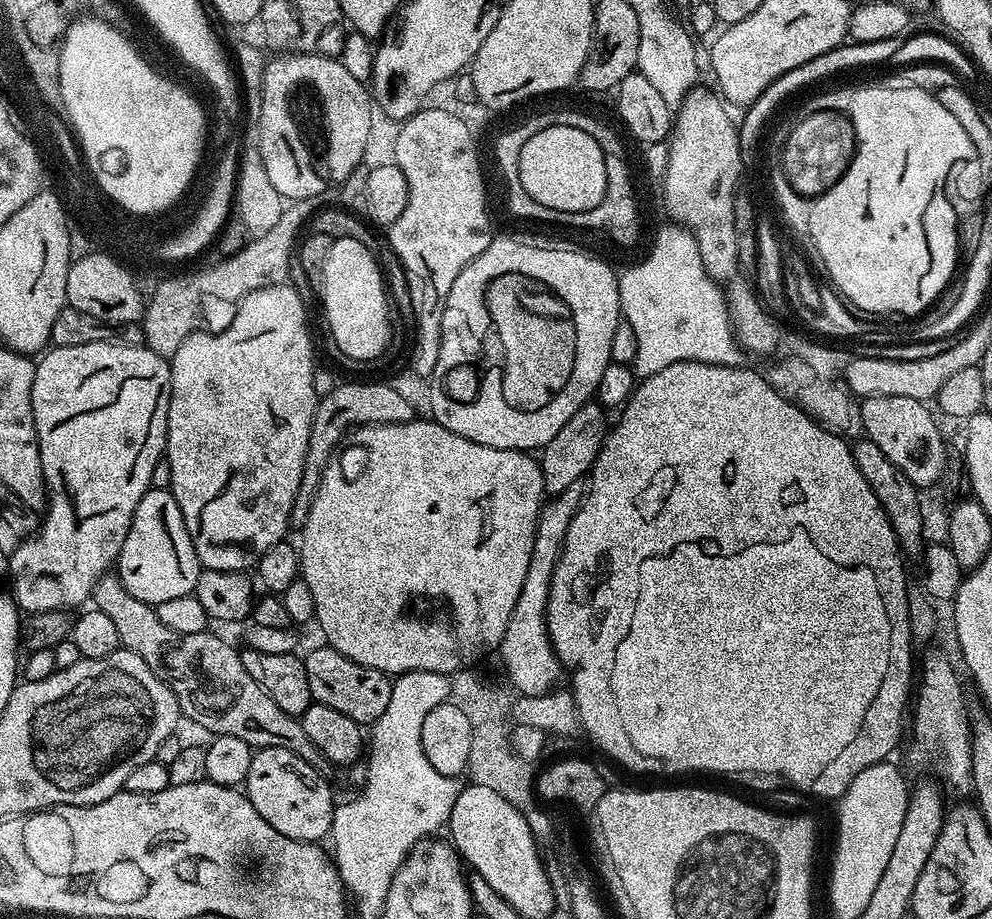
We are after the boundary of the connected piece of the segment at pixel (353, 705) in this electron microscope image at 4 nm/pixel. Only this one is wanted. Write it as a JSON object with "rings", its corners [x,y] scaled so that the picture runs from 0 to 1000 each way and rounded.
{"rings":[[[330,703],[317,706],[311,714],[305,715],[305,719],[308,725],[308,742],[313,742],[313,755],[318,765],[342,773],[344,777],[349,777],[349,781],[364,790],[374,790],[381,781],[385,781],[395,754],[395,740],[391,732],[365,725],[349,716],[349,712]]]}

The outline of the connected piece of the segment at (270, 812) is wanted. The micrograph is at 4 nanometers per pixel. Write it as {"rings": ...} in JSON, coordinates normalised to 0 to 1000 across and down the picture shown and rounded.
{"rings":[[[263,814],[252,829],[248,865],[250,871],[288,912],[323,916],[335,904],[337,869],[335,857],[323,845],[324,837],[317,831],[309,831],[300,820],[283,814]]]}

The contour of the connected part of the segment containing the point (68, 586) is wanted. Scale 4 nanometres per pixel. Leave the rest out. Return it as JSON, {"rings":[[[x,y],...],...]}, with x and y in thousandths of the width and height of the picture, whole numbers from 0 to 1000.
{"rings":[[[100,370],[99,372],[91,372],[87,376],[67,376],[66,379],[52,376],[35,393],[35,398],[36,406],[32,421],[32,449],[38,472],[38,485],[42,494],[44,527],[48,530],[48,547],[36,582],[21,587],[17,591],[20,593],[13,598],[12,605],[7,606],[7,626],[12,627],[12,637],[10,637],[12,651],[16,654],[16,661],[24,668],[46,665],[64,666],[74,664],[73,662],[77,661],[77,663],[80,663],[82,661],[80,657],[92,650],[95,638],[112,619],[109,617],[112,614],[114,617],[120,610],[123,590],[127,590],[127,581],[131,577],[135,555],[139,555],[139,546],[143,546],[143,542],[153,530],[155,507],[159,507],[159,503],[167,492],[169,443],[173,428],[173,402],[170,393],[153,382],[152,379],[140,374],[122,374],[112,370]]]}

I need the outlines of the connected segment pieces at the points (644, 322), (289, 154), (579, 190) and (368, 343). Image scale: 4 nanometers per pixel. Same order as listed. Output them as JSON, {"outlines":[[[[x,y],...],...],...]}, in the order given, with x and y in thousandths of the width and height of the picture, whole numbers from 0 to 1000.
{"outlines":[[[[689,246],[680,247],[667,249],[662,255],[653,280],[646,287],[639,288],[630,300],[628,297],[624,301],[625,338],[628,347],[639,355],[639,363],[643,367],[639,404],[645,411],[663,407],[663,403],[671,403],[671,398],[684,392],[731,396],[737,400],[747,395],[748,380],[738,361],[738,347],[734,344],[734,328],[730,314],[712,294],[698,254]]],[[[320,55],[275,61],[267,72],[260,138],[260,156],[268,190],[272,193],[276,207],[280,207],[287,219],[323,215],[335,199],[345,199],[362,181],[371,161],[371,151],[375,148],[377,113],[368,88],[356,85],[338,61],[325,61]]],[[[554,137],[538,146],[522,172],[522,189],[530,211],[553,232],[590,231],[611,211],[611,166],[595,146],[579,137]]],[[[352,257],[335,262],[333,276],[329,276],[326,299],[329,318],[325,330],[331,361],[345,384],[357,391],[378,393],[386,388],[396,359],[391,347],[393,330],[388,297],[379,293],[379,279],[375,272],[372,267]]]]}

